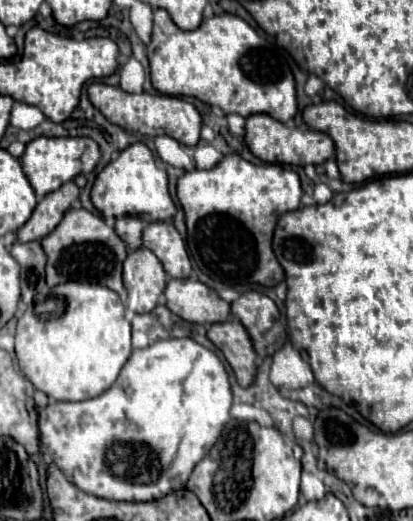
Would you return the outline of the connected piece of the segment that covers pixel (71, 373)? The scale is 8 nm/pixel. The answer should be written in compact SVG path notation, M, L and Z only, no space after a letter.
M70 281L52 287L46 295L38 295L26 313L18 319L16 329L16 357L24 375L36 389L44 391L56 401L84 401L98 397L116 381L120 369L132 353L130 323L124 317L124 305L118 293L96 283Z

